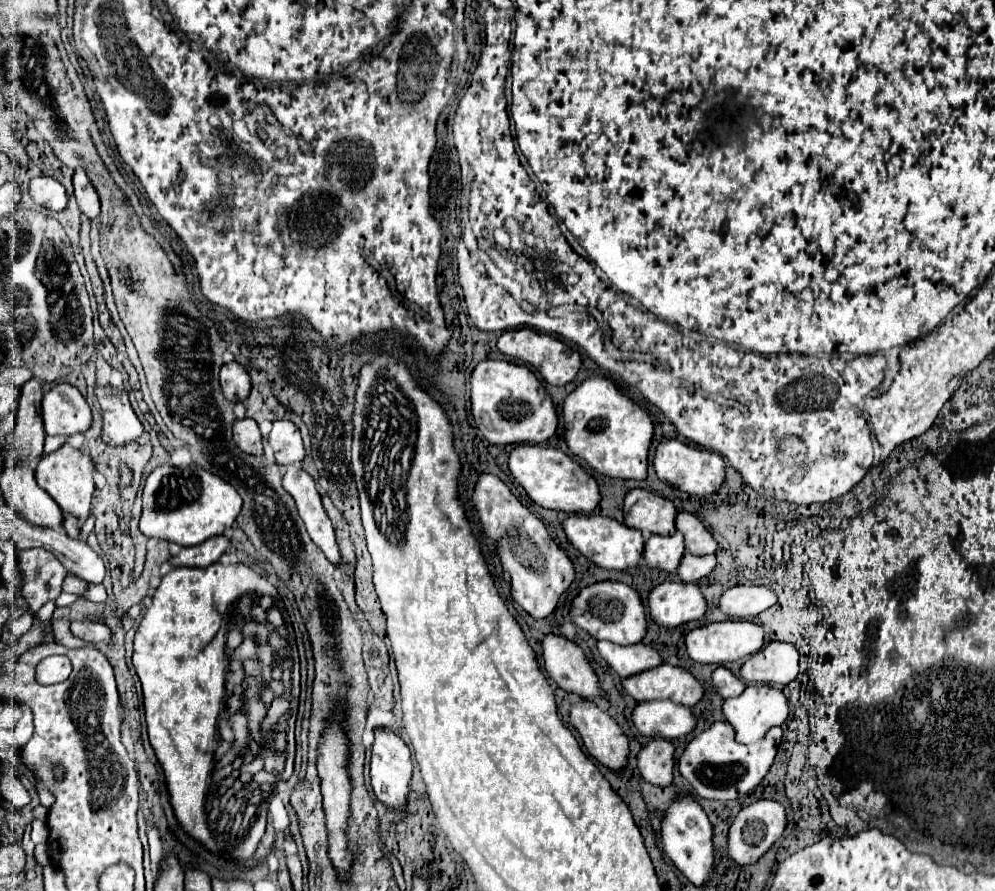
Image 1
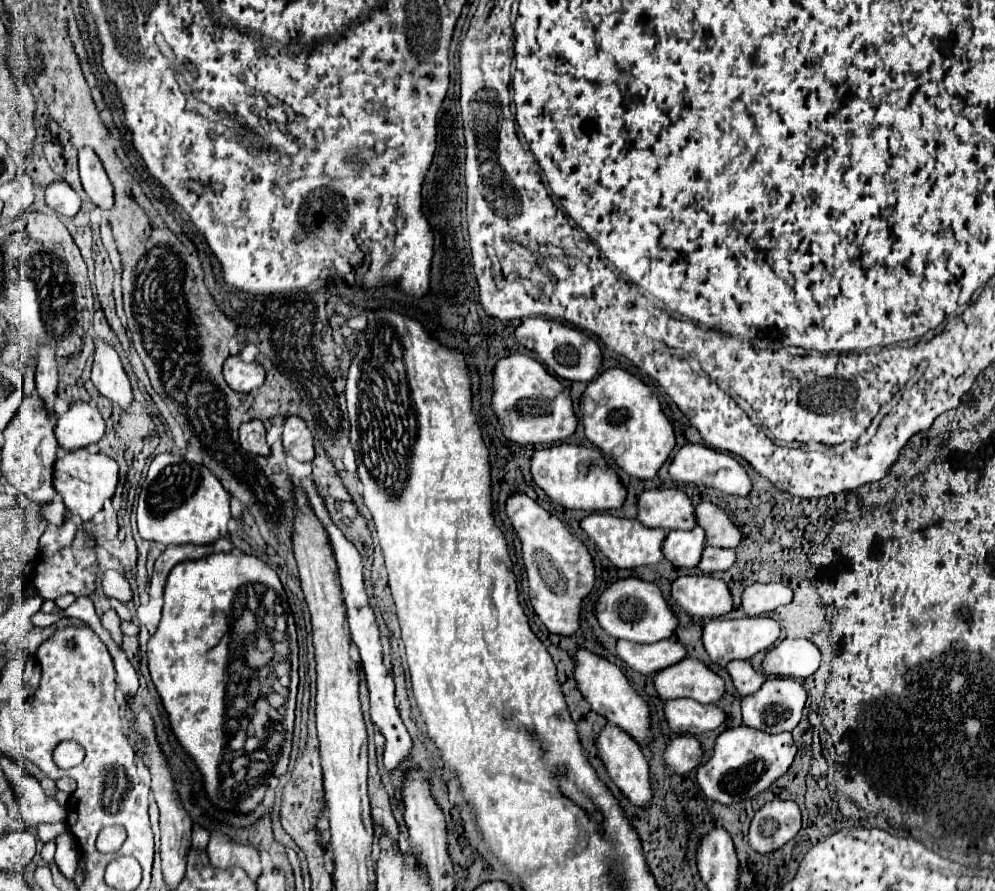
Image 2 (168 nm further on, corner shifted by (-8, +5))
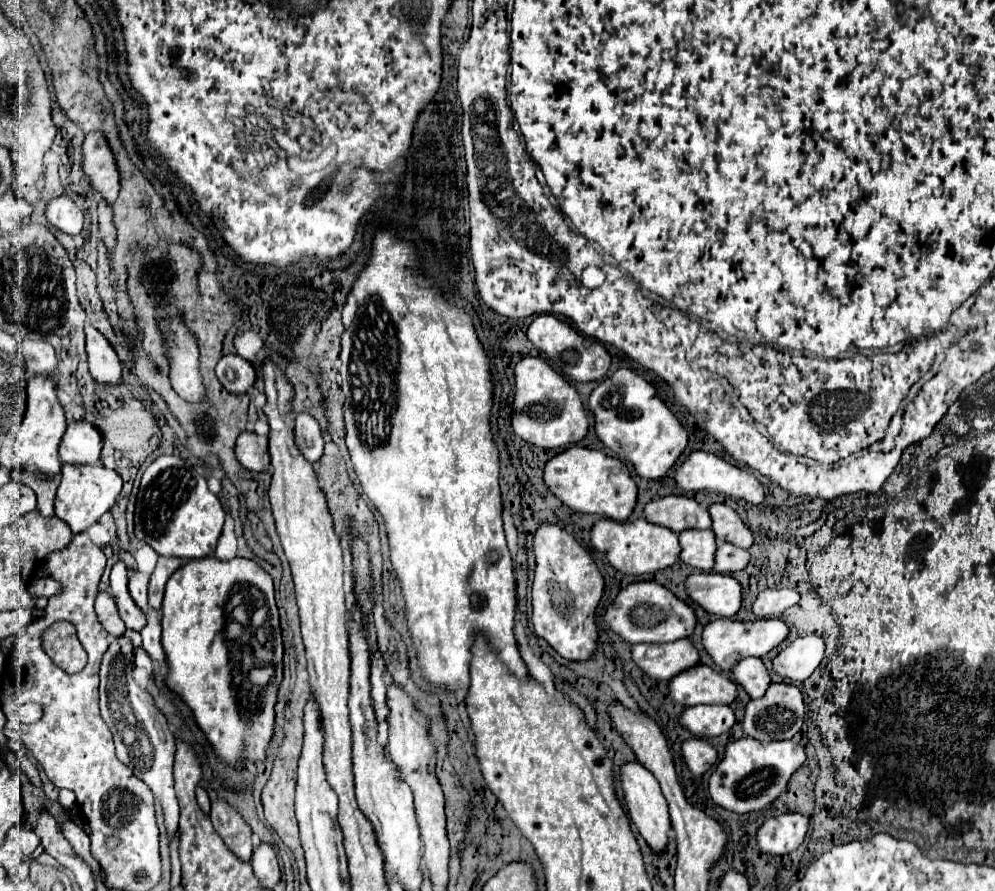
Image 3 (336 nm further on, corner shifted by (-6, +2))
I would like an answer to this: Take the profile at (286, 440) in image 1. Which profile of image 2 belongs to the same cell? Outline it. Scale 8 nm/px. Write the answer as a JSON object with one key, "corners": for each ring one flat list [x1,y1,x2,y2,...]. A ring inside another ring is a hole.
{"corners":[[293,415,293,417,285,419,283,447,285,447,285,453,295,457,297,461,313,461,313,457,315,457,313,435,301,417]]}

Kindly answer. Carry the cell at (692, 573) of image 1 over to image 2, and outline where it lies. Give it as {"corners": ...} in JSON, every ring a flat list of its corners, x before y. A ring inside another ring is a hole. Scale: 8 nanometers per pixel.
{"corners":[[705,547,701,561,697,569,705,575,711,575,715,571,725,571,735,563,735,551,733,549,717,549,717,547]]}

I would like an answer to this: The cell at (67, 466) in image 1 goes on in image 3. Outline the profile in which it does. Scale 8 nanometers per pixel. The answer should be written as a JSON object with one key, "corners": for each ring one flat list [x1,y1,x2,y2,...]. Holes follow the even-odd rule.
{"corners":[[63,466,59,490,55,496,55,516,69,524,73,534,85,532,91,524,95,524,105,512,111,510,119,492,121,492,121,476,115,470,107,470,105,466]]}

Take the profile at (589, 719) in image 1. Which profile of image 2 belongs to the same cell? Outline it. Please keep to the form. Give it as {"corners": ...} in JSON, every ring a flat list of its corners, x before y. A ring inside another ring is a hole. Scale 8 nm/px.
{"corners":[[607,723,603,725,599,737,597,737,597,749,599,749,599,757,609,773,609,777,613,779,613,783,623,791,623,795,629,797,631,803,645,807,651,801,651,783,649,783,649,763,643,755,643,751,639,749,637,741,631,739,629,733,625,733,623,729,619,729,615,723]]}

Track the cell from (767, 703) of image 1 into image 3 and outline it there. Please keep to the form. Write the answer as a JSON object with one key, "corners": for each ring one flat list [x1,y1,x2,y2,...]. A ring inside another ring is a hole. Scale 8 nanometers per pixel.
{"corners":[[773,682,765,696,759,700,751,700,745,708,745,720,743,720,743,730,745,736,755,738,763,744,773,742,773,740,791,740,803,726,805,718,805,706,803,706,803,694,797,686,793,684,783,684,783,682]]}

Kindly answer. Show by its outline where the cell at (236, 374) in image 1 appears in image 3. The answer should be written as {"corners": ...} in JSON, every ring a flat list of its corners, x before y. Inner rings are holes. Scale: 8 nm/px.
{"corners":[[227,354,217,364,217,378,229,392,243,394,253,386,255,370,245,358,237,354]]}

